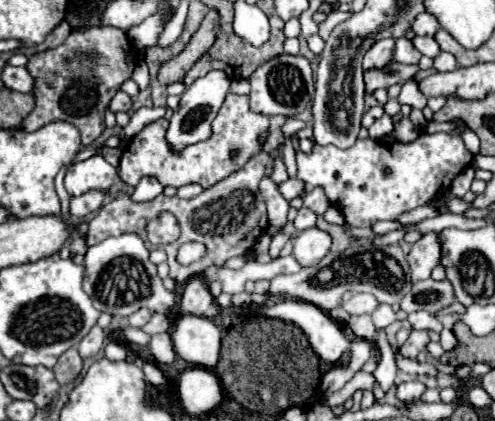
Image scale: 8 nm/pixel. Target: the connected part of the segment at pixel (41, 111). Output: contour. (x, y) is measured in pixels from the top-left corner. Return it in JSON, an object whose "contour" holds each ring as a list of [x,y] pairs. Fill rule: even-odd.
{"contour":[[[86,27],[82,31],[72,31],[70,37],[62,45],[58,45],[56,49],[50,49],[50,51],[44,51],[44,53],[36,53],[36,55],[32,55],[28,59],[26,69],[34,79],[32,95],[34,95],[36,105],[34,105],[34,111],[24,117],[22,129],[24,131],[36,131],[36,129],[40,129],[40,125],[46,125],[48,121],[58,121],[60,119],[60,121],[74,123],[80,129],[82,145],[90,145],[106,129],[104,113],[108,109],[108,103],[114,97],[114,93],[120,89],[120,85],[126,79],[132,77],[134,67],[136,67],[136,49],[132,47],[132,43],[128,41],[124,31],[120,31],[116,27]],[[76,51],[86,51],[86,53],[96,51],[100,57],[98,57],[98,61],[72,61],[72,63],[68,63],[68,57],[72,53],[76,53]]]}

